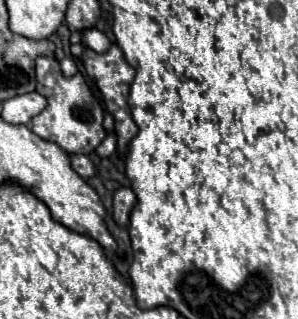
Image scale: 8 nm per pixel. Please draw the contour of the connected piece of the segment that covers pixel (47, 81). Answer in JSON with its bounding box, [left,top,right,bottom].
[32,58,106,154]

